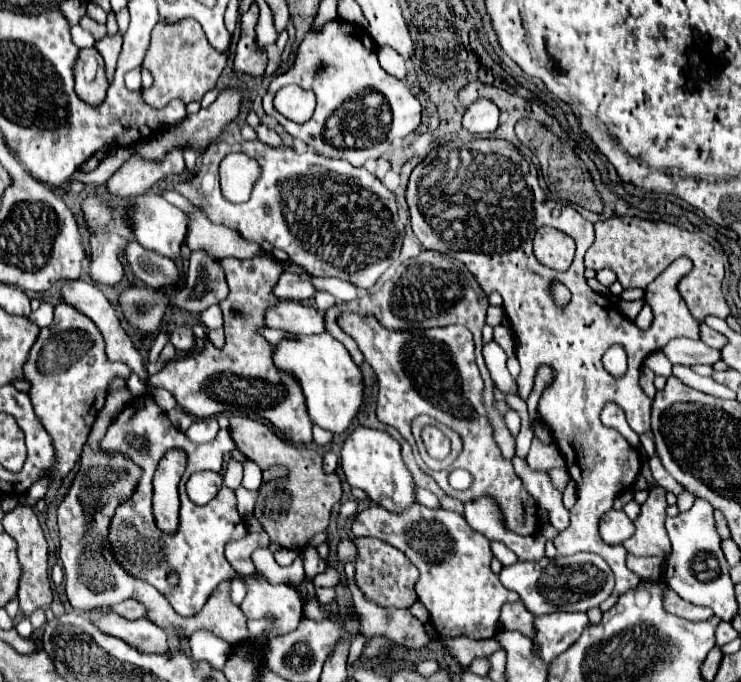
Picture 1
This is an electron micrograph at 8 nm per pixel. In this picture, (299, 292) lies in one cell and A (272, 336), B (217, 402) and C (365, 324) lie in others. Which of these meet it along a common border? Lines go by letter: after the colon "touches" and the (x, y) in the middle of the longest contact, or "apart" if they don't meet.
A: apart
B: touches (274, 286)
C: apart

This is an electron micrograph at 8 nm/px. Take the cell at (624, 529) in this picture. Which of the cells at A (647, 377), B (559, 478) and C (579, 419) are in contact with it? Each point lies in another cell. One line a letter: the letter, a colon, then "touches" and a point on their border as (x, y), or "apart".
A: apart
B: apart
C: touches (599, 532)

